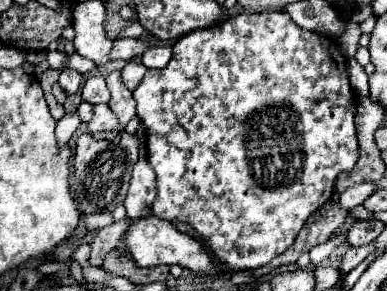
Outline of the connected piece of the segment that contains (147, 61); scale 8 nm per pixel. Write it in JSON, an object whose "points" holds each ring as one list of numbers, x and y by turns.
{"points":[[158,45,158,47,150,47,144,55,142,55,142,63,148,69,162,69,168,65,168,61,172,59,172,49,168,45]]}

